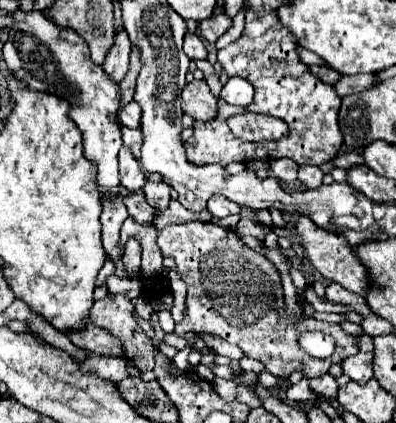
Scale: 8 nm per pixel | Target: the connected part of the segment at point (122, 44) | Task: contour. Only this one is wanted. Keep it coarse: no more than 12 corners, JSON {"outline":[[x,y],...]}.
{"outline":[[114,35],[102,69],[120,83],[128,71],[130,39]]}

